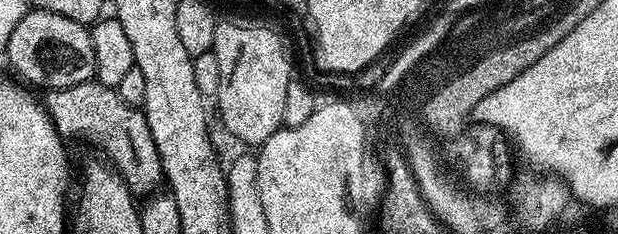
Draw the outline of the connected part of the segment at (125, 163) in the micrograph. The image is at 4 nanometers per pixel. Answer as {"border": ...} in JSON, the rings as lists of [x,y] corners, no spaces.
{"border":[[[92,80],[73,84],[64,90],[49,90],[45,94],[45,109],[64,139],[84,138],[100,146],[102,157],[121,175],[132,194],[151,196],[160,189],[164,181],[163,165],[157,144],[153,144],[153,132],[149,132],[147,117],[140,107],[125,104],[116,87]]]}

